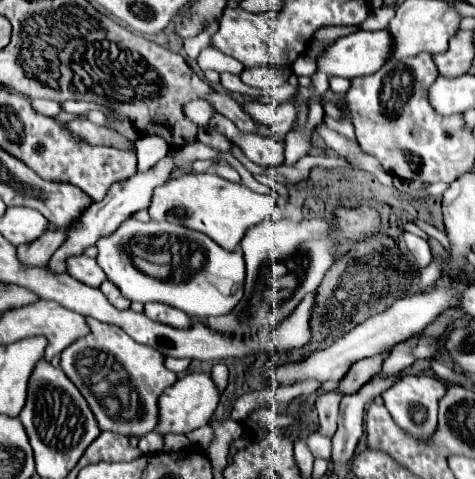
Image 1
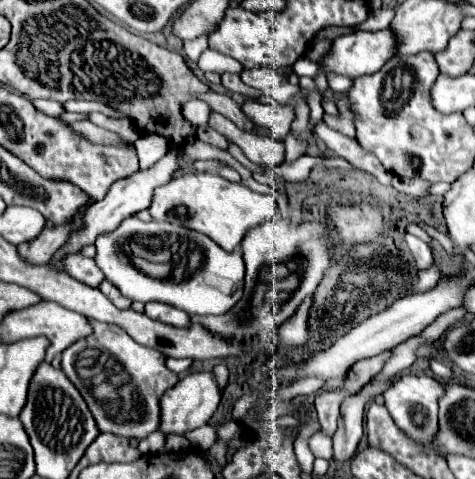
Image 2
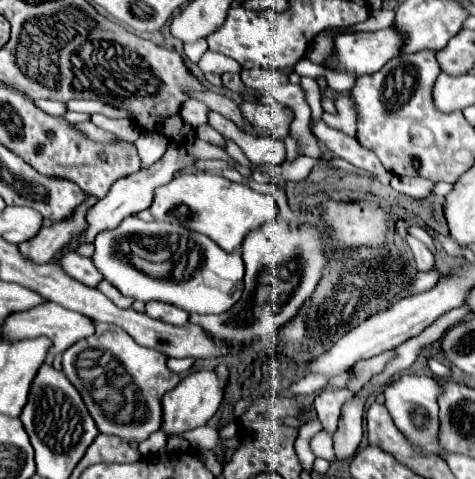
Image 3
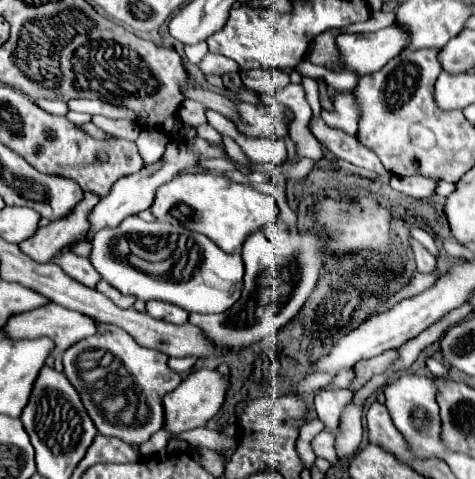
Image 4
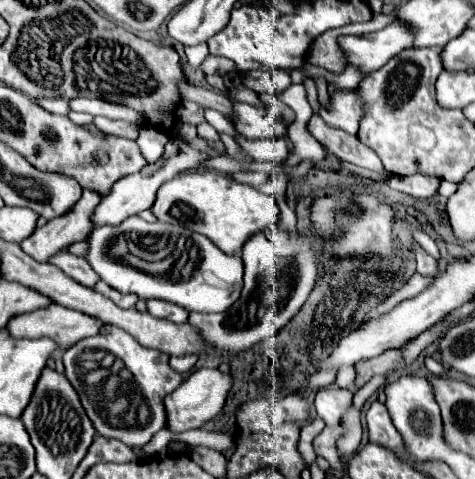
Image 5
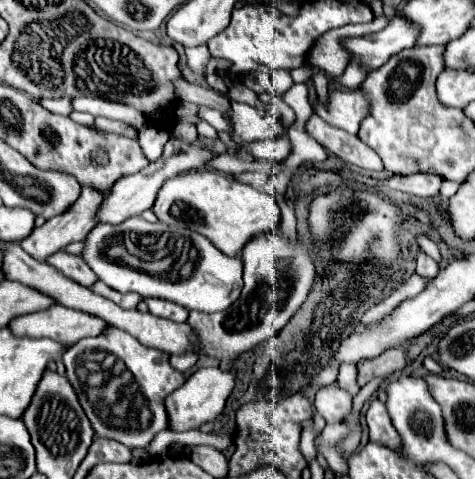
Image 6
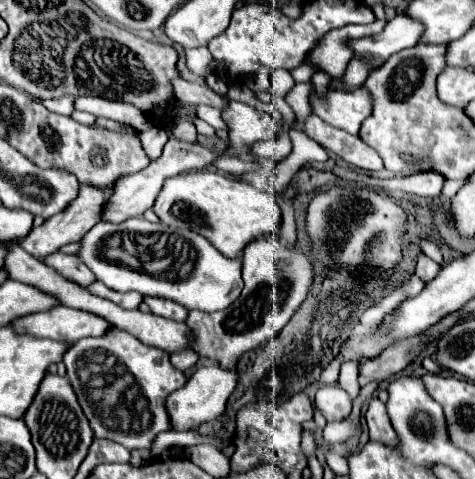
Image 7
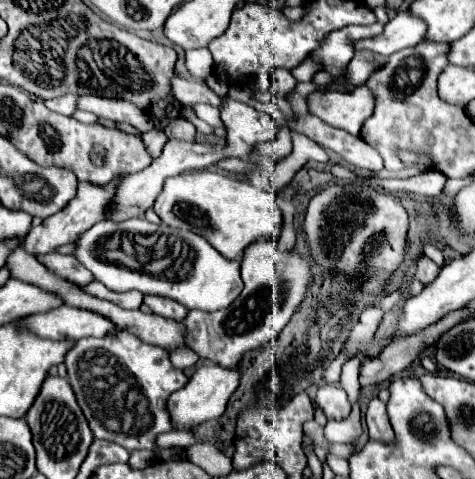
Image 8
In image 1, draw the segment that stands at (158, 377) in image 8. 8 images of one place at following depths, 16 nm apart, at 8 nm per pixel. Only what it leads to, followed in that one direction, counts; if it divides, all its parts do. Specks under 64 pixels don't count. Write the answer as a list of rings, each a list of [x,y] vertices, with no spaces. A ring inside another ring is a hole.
[[[88,318],[88,324],[92,328],[92,334],[70,344],[62,352],[60,366],[62,366],[64,374],[74,382],[74,386],[86,398],[86,402],[92,408],[92,414],[94,414],[102,432],[116,432],[116,434],[122,434],[126,438],[130,438],[130,436],[142,438],[156,428],[156,424],[158,424],[158,398],[166,388],[176,384],[178,376],[164,366],[164,356],[158,350],[148,348],[144,344],[136,344],[118,326],[104,324],[104,322],[98,322],[92,318]]]

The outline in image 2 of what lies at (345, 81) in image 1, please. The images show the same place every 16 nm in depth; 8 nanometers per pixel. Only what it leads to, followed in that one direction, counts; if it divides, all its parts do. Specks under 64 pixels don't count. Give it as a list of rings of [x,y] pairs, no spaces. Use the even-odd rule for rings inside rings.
[[[328,74],[328,86],[338,92],[338,94],[346,94],[348,88],[352,86],[352,76],[342,76],[342,74]]]

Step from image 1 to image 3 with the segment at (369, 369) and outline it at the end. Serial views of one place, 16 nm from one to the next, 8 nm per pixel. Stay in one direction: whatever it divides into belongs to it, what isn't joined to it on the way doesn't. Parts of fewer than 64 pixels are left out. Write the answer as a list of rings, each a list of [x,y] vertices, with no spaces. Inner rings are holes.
[[[382,352],[380,356],[372,358],[372,360],[360,360],[360,364],[354,364],[354,376],[348,382],[348,390],[358,392],[372,376],[380,374],[394,356],[396,356],[396,352]]]

